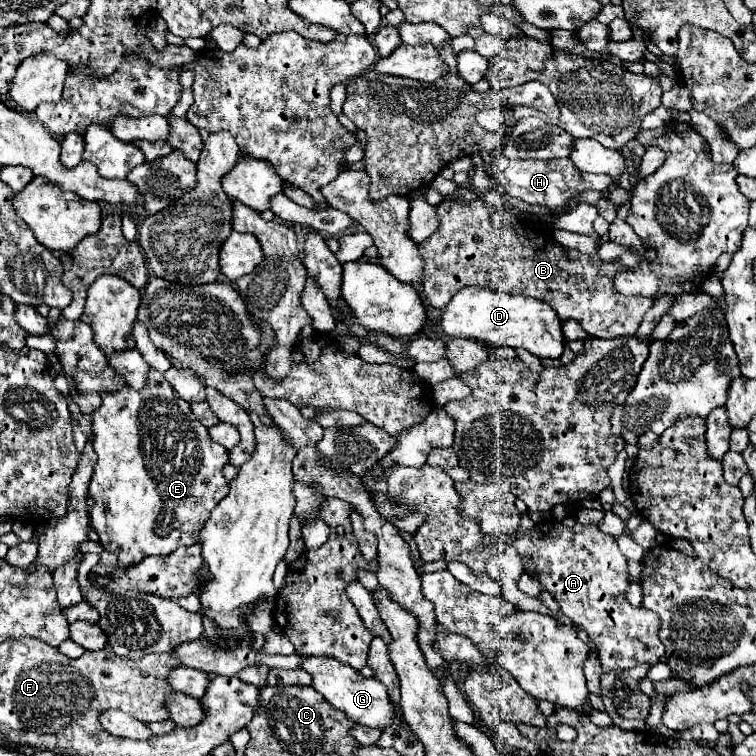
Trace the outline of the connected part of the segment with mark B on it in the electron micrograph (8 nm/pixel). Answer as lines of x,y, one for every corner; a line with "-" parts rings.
480,197
466,205
442,201
436,207
436,211
440,215
438,231
434,235
430,235
424,243
418,245
420,255
424,259
422,291
432,307
444,309
450,303
450,299
454,297
454,293
458,293
464,287
476,285
476,287
484,287
484,289
494,289
494,291
512,293
512,295
526,295
526,297
546,301
558,313
558,317
562,321
568,321
568,319
578,321
590,337
616,337
616,335
634,335
642,323
646,309
650,309
654,303
654,299
650,299
650,297
620,295
612,283
614,275
600,273
602,265
608,265
608,263
618,265
618,259
602,261
598,253
588,255
588,253
578,253
574,249
566,249
552,237
552,227
546,223
542,227
542,221
538,221
538,219
530,219
530,217
522,219
522,217
512,215
514,223
496,225
490,219
490,213
498,211
498,209

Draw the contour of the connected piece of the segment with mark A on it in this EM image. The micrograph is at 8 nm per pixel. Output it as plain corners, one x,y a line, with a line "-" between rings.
542,521
538,523
530,533
522,535
512,543
512,547
518,549
524,571
538,579
558,601
560,611
580,625
588,637
596,643
598,647
598,659
602,663
602,671
624,671
640,663
654,665
664,657
664,643
658,637
660,631
660,617
654,611
648,611
644,607
632,607
626,601
626,591
628,591
628,557
622,555
622,551
616,545
616,539
612,535
602,533
596,525
580,525
576,523
574,527
564,527
558,521

